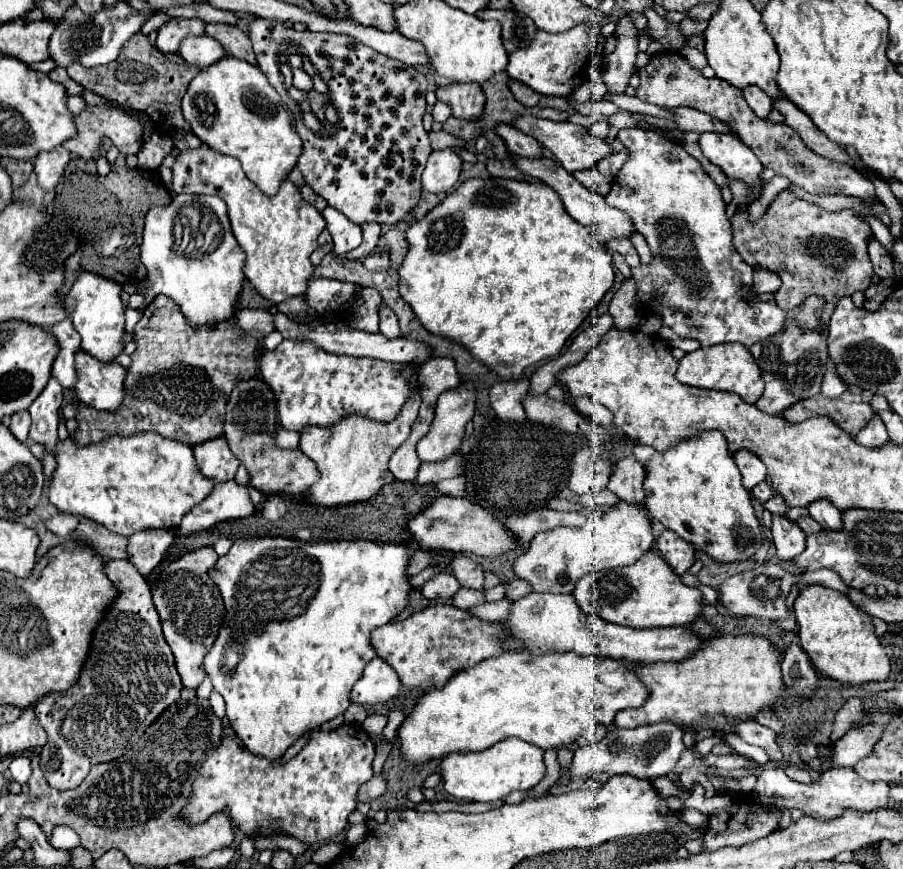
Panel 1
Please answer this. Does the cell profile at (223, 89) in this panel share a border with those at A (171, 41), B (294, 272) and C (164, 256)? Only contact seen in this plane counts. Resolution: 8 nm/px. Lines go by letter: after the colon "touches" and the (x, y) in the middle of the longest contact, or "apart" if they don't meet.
A: apart
B: touches (245, 172)
C: apart

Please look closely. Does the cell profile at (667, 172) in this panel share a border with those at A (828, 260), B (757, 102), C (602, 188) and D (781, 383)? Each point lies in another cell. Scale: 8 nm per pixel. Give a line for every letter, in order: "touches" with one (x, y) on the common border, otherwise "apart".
A: touches (735, 246)
B: apart
C: touches (609, 188)
D: touches (770, 335)

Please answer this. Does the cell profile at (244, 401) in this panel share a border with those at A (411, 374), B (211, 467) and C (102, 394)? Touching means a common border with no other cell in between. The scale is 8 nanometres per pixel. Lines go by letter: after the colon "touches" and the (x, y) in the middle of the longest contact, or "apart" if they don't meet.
A: touches (315, 465)
B: touches (230, 449)
C: apart

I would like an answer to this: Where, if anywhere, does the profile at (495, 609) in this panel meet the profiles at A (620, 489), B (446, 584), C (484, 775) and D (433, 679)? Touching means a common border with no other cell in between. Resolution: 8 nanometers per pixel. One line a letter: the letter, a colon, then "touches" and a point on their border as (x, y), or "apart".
A: apart
B: apart
C: apart
D: touches (482, 619)

